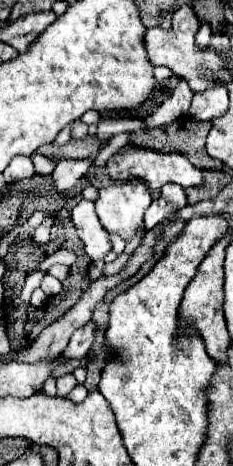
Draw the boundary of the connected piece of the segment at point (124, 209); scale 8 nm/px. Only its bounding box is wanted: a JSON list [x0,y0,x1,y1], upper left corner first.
[95,182,151,242]

